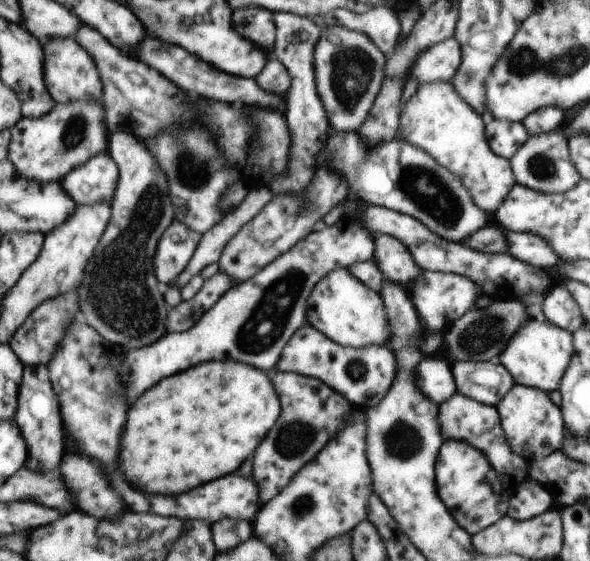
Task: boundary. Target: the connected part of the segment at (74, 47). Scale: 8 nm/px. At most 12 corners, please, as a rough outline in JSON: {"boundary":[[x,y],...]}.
{"boundary":[[71,37],[44,45],[45,84],[59,101],[97,100],[97,64]]}

